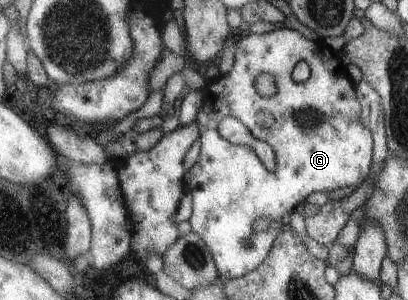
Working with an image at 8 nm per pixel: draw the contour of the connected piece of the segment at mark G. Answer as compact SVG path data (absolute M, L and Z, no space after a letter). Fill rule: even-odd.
M276 26L273 31L264 34L249 34L242 39L235 41L235 50L234 50L234 59L233 67L226 74L220 74L217 78L206 81L206 85L203 87L203 102L202 106L198 109L194 122L196 126L200 129L200 151L197 157L197 160L190 168L190 192L192 195L192 212L188 219L188 223L191 227L191 232L196 233L202 240L203 243L209 248L211 257L213 258L214 264L216 265L216 270L220 280L225 283L233 278L243 276L244 273L250 272L252 269L255 269L260 263L261 260L264 260L268 253L272 249L272 241L276 239L276 235L279 231L279 223L275 225L275 219L283 213L289 213L297 203L301 203L309 193L314 191L322 191L323 193L329 193L333 189L339 189L339 187L355 187L359 183L363 183L364 179L368 176L370 172L370 167L372 163L372 132L368 130L363 124L360 123L360 102L358 99L355 99L356 91L353 91L351 87L350 77L347 77L347 72L345 70L345 77L343 77L343 65L339 61L339 53L334 52L329 46L325 45L323 40L309 40L301 36L298 32L284 28L281 26ZM303 60L310 67L310 74L307 79L303 82L293 82L291 80L291 69L297 61ZM258 73L268 73L273 77L274 84L276 85L275 93L269 97L260 96L254 88L254 79ZM259 113L267 113L271 115L273 122L271 125L267 126L261 122ZM231 116L235 119L238 119L247 129L250 131L250 134L256 139L261 140L262 142L267 143L271 147L273 155L275 157L275 163L271 166L266 166L258 157L258 155L246 145L233 145L228 141L225 141L217 131L218 123L225 117ZM267 218L269 220L269 227L263 233L253 233L253 228L251 224L255 219Z

